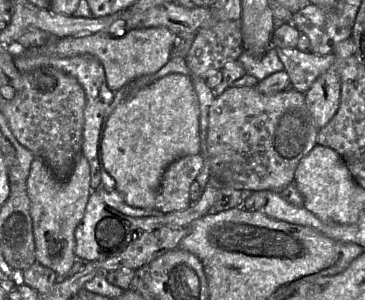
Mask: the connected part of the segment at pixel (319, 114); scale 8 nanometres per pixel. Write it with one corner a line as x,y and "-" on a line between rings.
334,69
319,76
305,93
306,105
315,125
322,129
334,117
340,106
341,82

